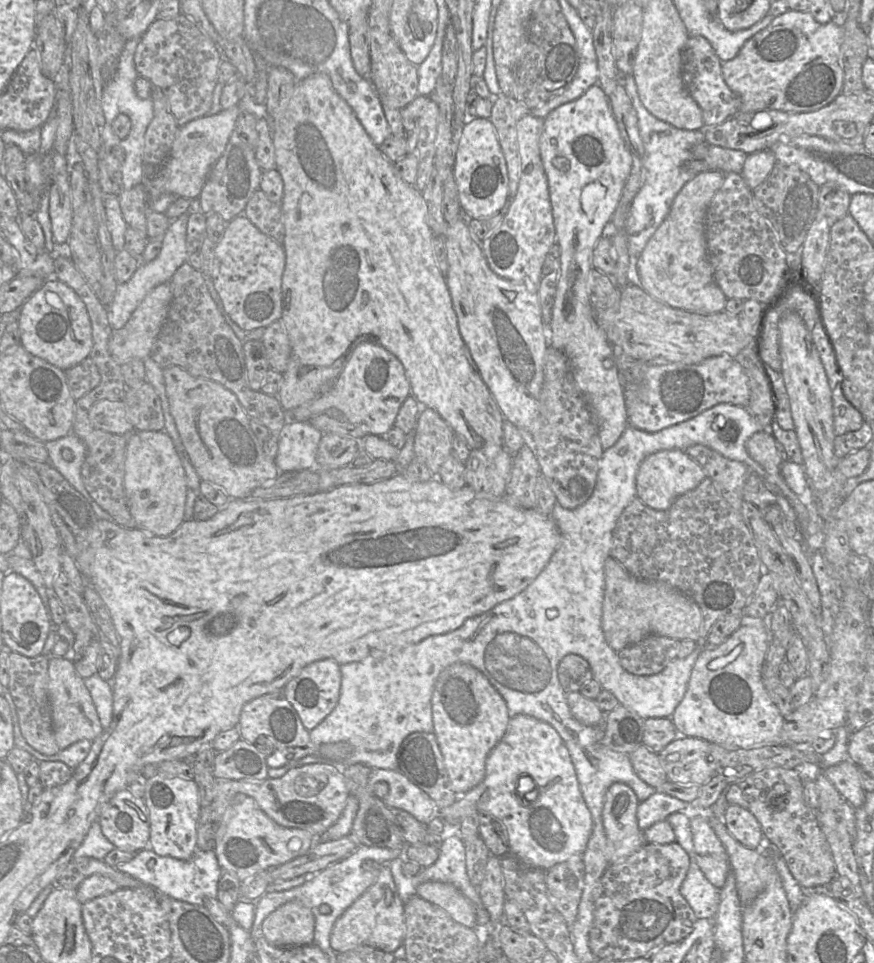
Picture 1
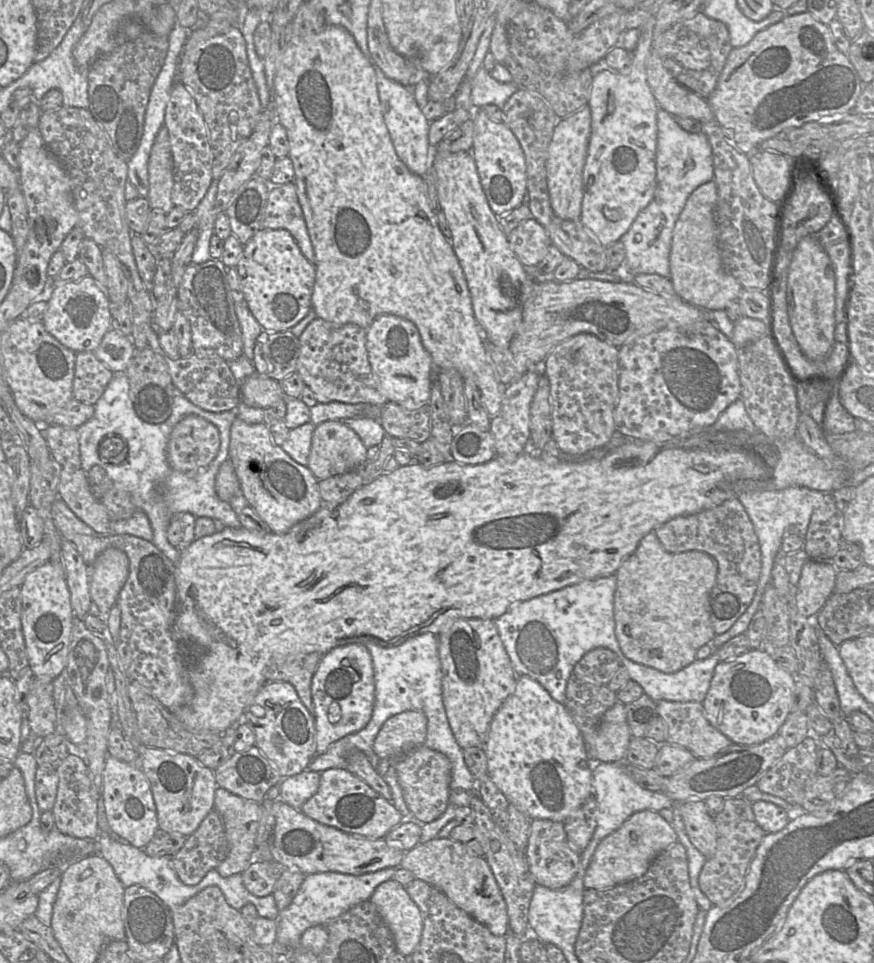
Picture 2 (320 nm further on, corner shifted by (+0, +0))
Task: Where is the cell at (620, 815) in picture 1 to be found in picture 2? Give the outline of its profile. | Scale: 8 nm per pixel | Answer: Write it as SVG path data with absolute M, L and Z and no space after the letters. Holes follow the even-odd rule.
M642 810L632 814L597 846L584 876L585 889L608 889L641 877L653 859L676 842L678 837L672 824L658 812Z

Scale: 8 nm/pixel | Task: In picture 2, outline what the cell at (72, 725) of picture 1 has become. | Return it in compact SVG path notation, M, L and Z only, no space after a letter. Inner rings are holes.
M136 740L128 741L139 755L139 766L150 782L159 828L189 837L214 810L218 787L215 772L203 766L194 756L148 747Z

